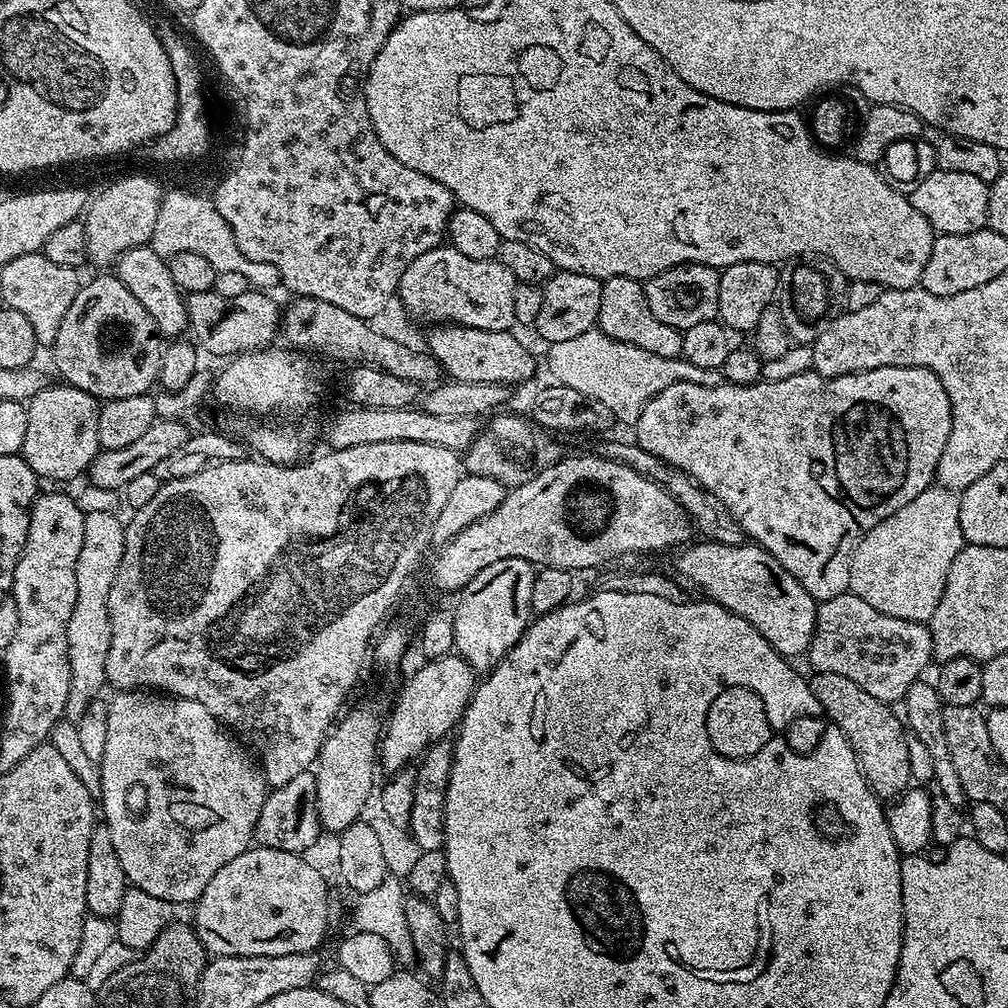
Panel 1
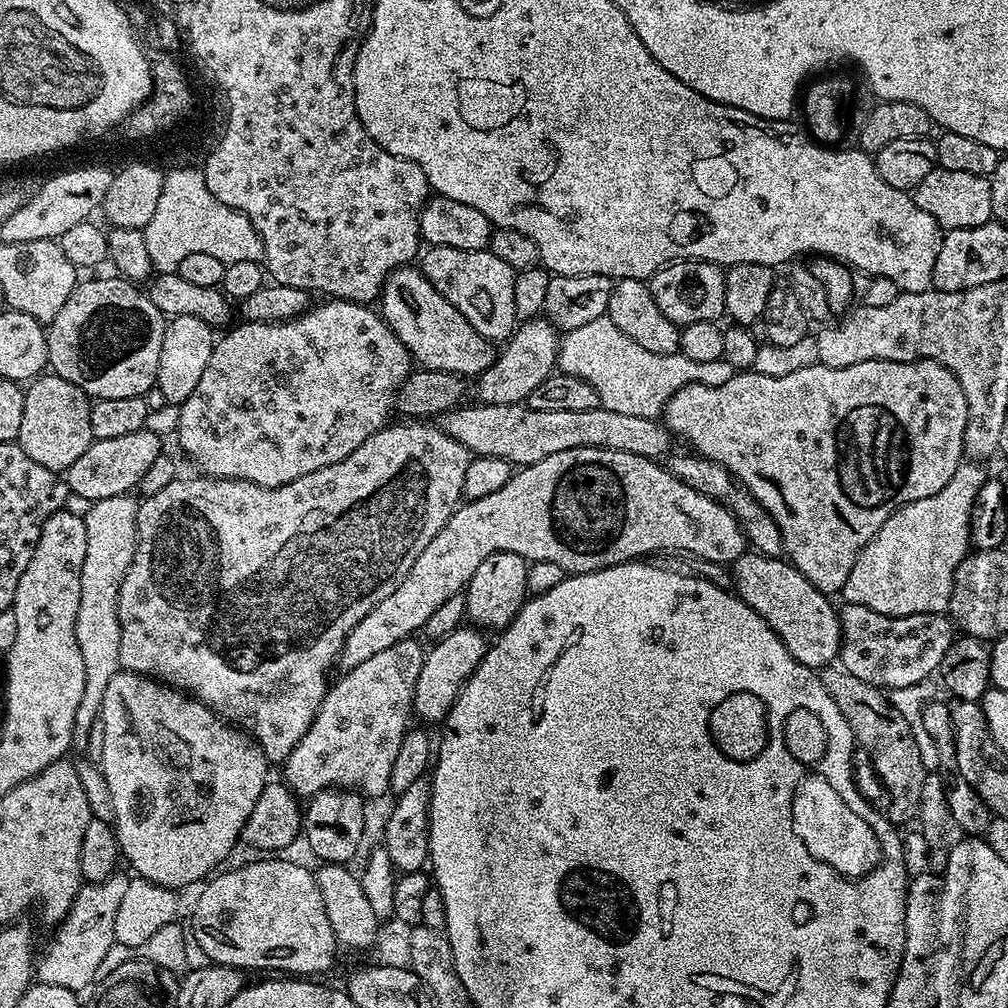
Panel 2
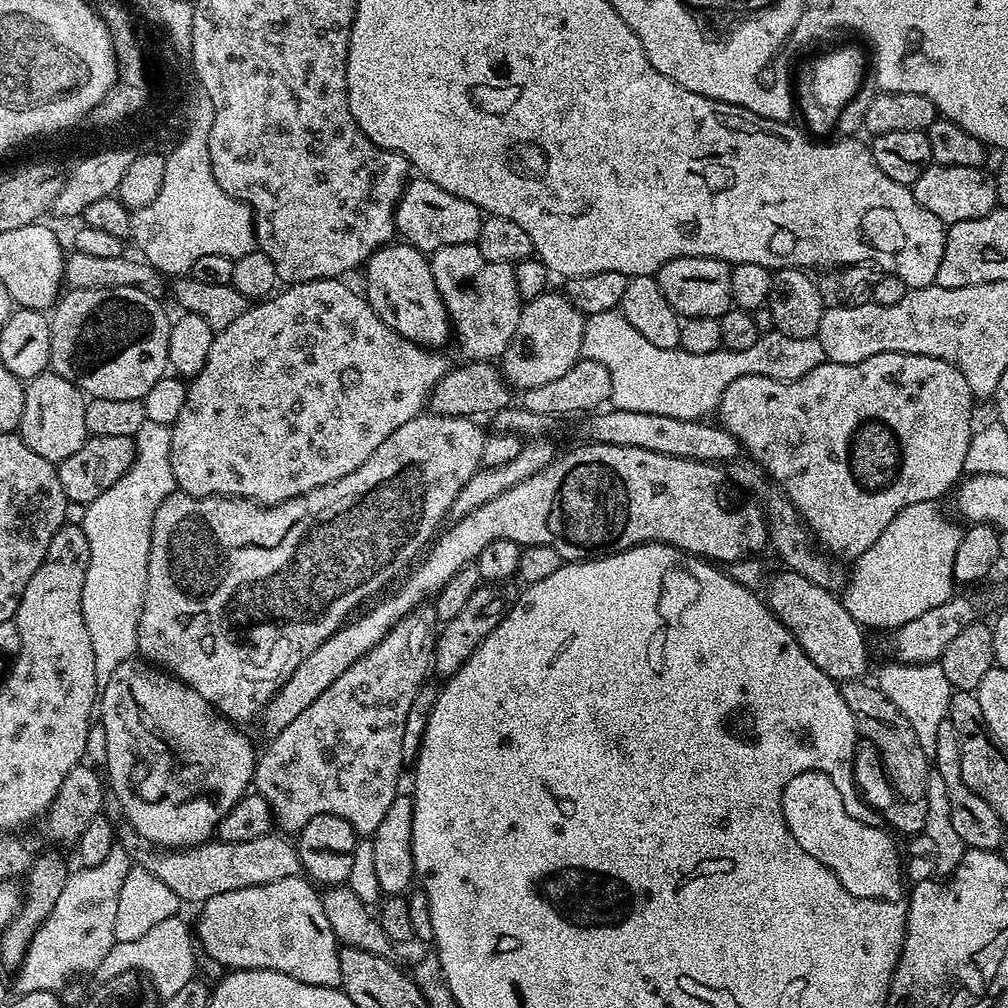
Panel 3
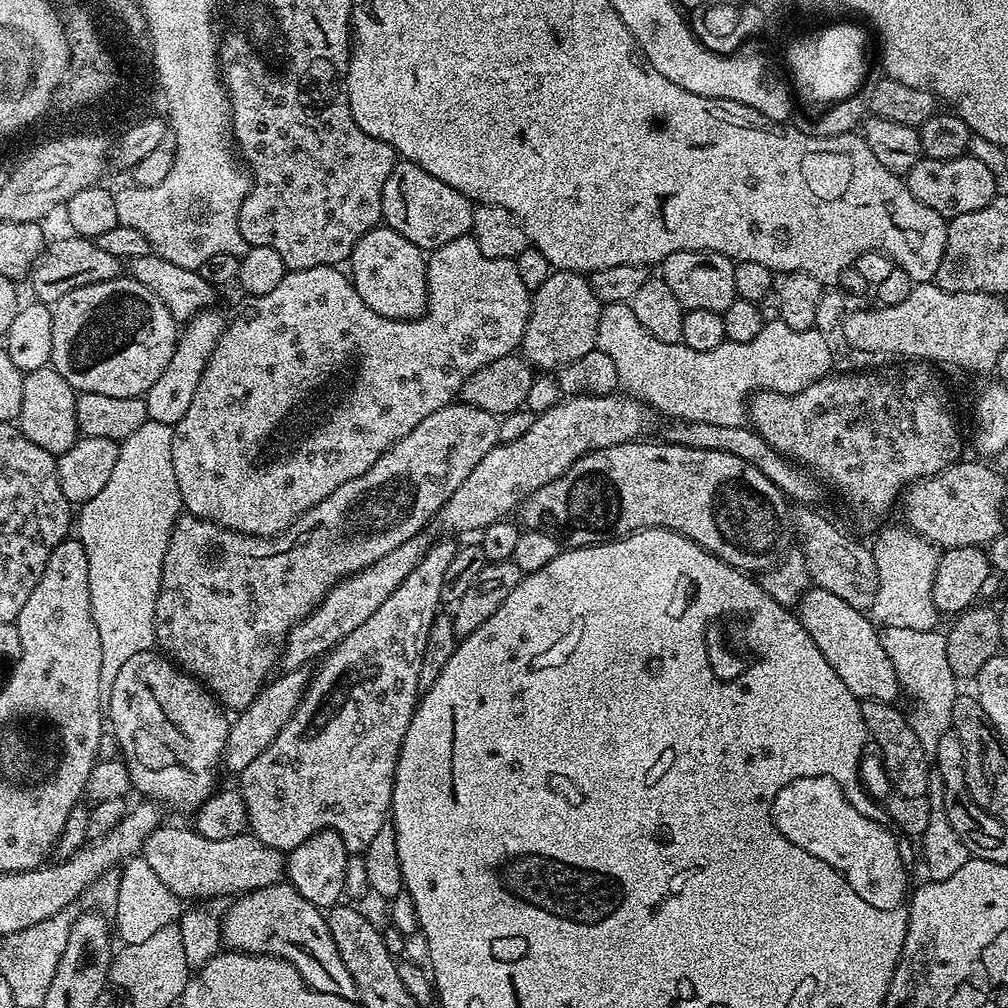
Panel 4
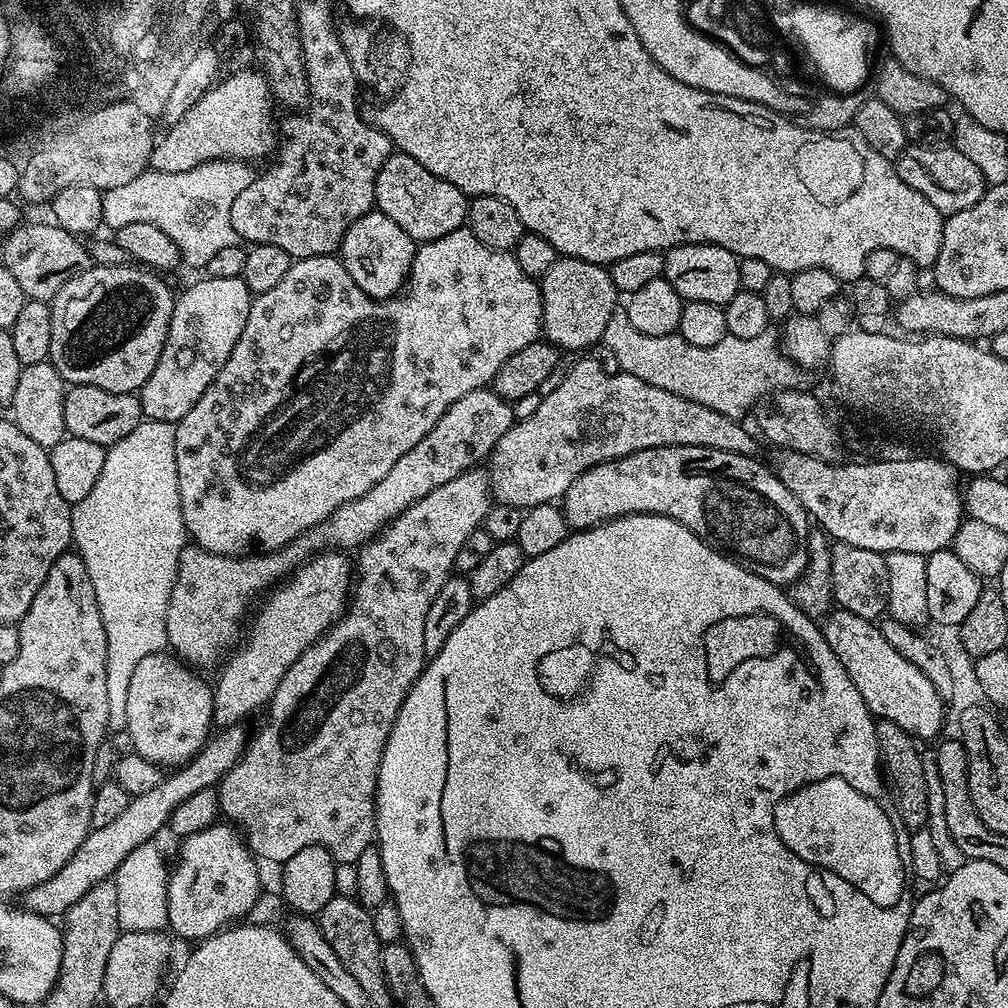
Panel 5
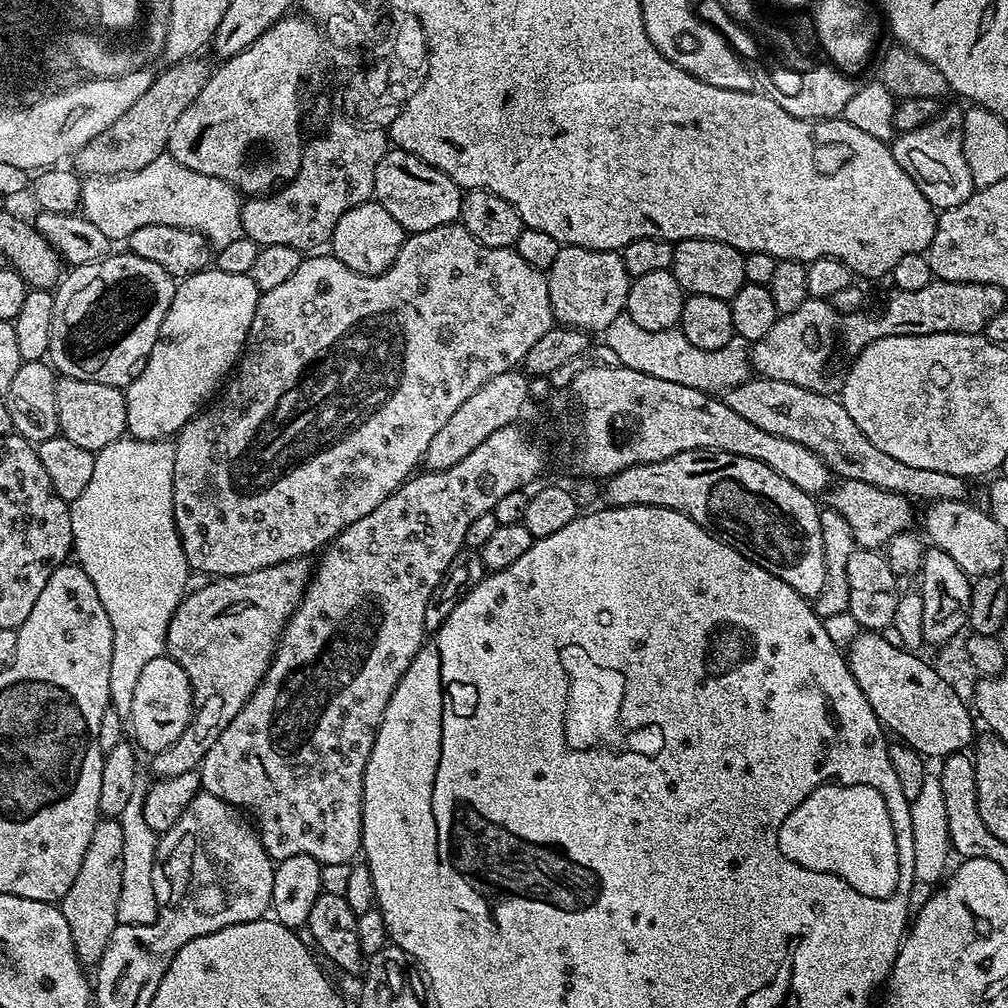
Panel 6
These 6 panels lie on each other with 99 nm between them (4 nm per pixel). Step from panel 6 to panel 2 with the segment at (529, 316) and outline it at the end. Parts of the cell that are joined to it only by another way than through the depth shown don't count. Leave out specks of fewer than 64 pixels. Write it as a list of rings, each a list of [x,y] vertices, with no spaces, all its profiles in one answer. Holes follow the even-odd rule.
[[[429,247],[420,260],[420,269],[438,292],[462,313],[487,340],[507,341],[516,331],[518,321],[514,310],[514,278],[516,273],[502,258],[490,251],[467,252],[453,248]],[[342,300],[342,306],[348,308],[348,314],[344,314],[338,322],[334,318],[332,326],[322,330],[320,342],[316,344],[316,356],[304,356],[304,348],[308,344],[314,346],[316,340],[316,316],[312,316],[312,328],[304,328],[304,334],[238,334],[242,330],[242,322],[229,327],[227,331],[215,341],[215,348],[210,354],[210,360],[206,363],[206,370],[202,373],[202,378],[198,381],[198,386],[191,391],[184,404],[179,405],[180,421],[175,430],[175,435],[180,436],[180,448],[186,455],[192,456],[192,460],[201,468],[203,475],[208,478],[219,478],[221,480],[245,480],[254,482],[258,486],[267,488],[277,488],[283,484],[294,482],[302,474],[314,474],[314,470],[322,470],[322,466],[334,466],[334,462],[342,462],[366,438],[374,435],[377,430],[385,427],[389,421],[389,414],[392,414],[396,392],[401,383],[412,371],[412,359],[408,351],[402,346],[401,340],[388,328],[388,324],[380,314],[367,305],[350,303]]]

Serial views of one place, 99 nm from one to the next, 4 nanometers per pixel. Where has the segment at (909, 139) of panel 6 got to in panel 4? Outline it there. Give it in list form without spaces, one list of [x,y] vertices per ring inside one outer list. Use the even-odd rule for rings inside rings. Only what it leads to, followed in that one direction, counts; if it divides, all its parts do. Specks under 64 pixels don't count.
[[[971,154],[949,160],[921,158],[906,177],[910,194],[914,194],[914,198],[918,198],[922,206],[930,206],[930,210],[934,210],[947,221],[958,218],[958,214],[982,210],[982,206],[989,204],[998,194],[996,182],[998,176]]]

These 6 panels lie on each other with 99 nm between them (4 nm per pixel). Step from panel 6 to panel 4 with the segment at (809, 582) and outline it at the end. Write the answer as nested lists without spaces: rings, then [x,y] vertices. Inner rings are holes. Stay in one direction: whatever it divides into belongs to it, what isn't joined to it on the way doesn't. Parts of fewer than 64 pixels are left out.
[[[629,442],[587,452],[585,456],[578,458],[578,462],[571,464],[562,475],[554,478],[554,482],[546,482],[546,486],[534,490],[534,494],[524,499],[518,509],[518,517],[520,516],[521,520],[519,523],[525,529],[536,528],[540,532],[550,534],[565,549],[605,544],[611,540],[618,540],[621,536],[628,536],[632,532],[641,532],[643,528],[665,528],[690,538],[695,544],[705,548],[711,556],[717,556],[732,568],[739,568],[740,571],[749,574],[767,572],[789,551],[794,540],[794,512],[791,507],[788,509],[789,498],[778,490],[778,486],[774,486],[774,482],[770,482],[770,478],[766,478],[766,474],[762,474],[762,470],[754,470],[750,462],[742,462],[742,458],[734,458],[734,454],[722,454],[722,450],[690,450],[690,446],[678,446],[667,442],[644,443],[648,442]]]

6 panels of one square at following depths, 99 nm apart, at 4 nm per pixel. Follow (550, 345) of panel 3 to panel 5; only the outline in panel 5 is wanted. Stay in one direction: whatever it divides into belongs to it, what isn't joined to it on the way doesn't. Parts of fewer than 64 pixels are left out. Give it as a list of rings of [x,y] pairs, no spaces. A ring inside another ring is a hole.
[[[560,256],[554,266],[546,270],[539,285],[542,294],[543,339],[565,353],[580,352],[588,347],[591,349],[603,341],[606,322],[610,322],[610,314],[618,311],[618,293],[605,265],[573,256]]]

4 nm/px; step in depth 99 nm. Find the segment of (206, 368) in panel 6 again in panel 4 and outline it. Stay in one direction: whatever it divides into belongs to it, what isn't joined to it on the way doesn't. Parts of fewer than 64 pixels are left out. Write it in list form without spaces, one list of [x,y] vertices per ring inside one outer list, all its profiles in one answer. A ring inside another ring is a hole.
[[[207,310],[192,317],[179,329],[170,363],[166,365],[166,370],[162,370],[158,382],[154,382],[154,386],[150,386],[143,397],[150,420],[174,426],[182,414],[186,414],[194,398],[194,390],[198,390],[198,382],[202,382],[202,370],[206,370],[206,362],[210,362],[210,354],[214,354],[214,346],[225,327],[225,317],[220,317],[216,310]]]

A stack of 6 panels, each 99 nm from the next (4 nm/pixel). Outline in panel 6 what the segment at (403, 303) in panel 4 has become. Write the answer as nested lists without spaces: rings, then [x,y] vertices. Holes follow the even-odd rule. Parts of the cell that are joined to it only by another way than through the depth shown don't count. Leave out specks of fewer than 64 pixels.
[[[371,199],[354,206],[354,210],[346,210],[346,214],[338,218],[338,226],[334,226],[330,241],[330,252],[338,258],[338,262],[350,266],[350,270],[363,276],[377,276],[392,265],[394,258],[398,258],[398,250],[405,239],[404,227],[396,221],[394,214]]]

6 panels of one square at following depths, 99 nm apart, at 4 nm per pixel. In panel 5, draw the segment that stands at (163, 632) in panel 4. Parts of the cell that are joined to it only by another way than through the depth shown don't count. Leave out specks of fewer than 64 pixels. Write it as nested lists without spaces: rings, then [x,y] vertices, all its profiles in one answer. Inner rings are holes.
[[[485,386],[470,390],[470,394],[466,394],[462,398],[458,398],[458,402],[454,402],[450,406],[450,410],[446,410],[446,414],[442,414],[442,418],[438,418],[438,422],[434,422],[434,430],[430,430],[430,434],[426,434],[426,438],[422,438],[422,442],[418,442],[418,446],[414,446],[414,450],[406,450],[406,454],[402,454],[402,458],[398,458],[398,462],[394,462],[394,466],[390,466],[390,474],[386,474],[386,478],[382,478],[382,482],[378,482],[370,490],[366,490],[366,494],[362,494],[362,498],[354,498],[354,502],[346,502],[338,510],[334,510],[334,514],[330,514],[322,521],[318,527],[310,529],[308,532],[301,532],[298,538],[294,538],[292,542],[284,548],[279,548],[276,552],[265,552],[254,556],[223,556],[222,554],[214,554],[205,548],[195,546],[186,546],[180,555],[178,562],[178,574],[174,578],[174,590],[170,590],[170,602],[166,610],[166,634],[168,635],[168,648],[179,659],[187,662],[192,666],[200,666],[196,664],[212,664],[215,665],[221,659],[220,651],[235,638],[240,632],[240,623],[244,620],[244,615],[248,612],[248,607],[252,604],[252,596],[259,597],[261,594],[267,593],[273,586],[281,583],[293,570],[300,567],[305,560],[325,551],[325,550],[353,550],[359,549],[361,546],[368,543],[381,528],[388,527],[397,516],[400,516],[414,502],[418,502],[418,498],[426,498],[426,494],[430,494],[430,490],[438,490],[438,486],[446,486],[446,482],[450,482],[454,478],[458,478],[458,474],[468,472],[471,468],[477,467],[481,462],[487,461],[492,455],[492,451],[496,449],[498,438],[502,438],[502,434],[506,434],[506,430],[510,430],[510,426],[514,423],[512,415],[512,404],[509,401],[502,399],[498,393],[491,387]]]

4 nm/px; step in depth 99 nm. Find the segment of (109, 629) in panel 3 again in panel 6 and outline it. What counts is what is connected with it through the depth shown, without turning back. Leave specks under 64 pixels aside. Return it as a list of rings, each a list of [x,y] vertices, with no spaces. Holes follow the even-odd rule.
[[[121,438],[110,442],[110,446],[106,446],[101,452],[95,453],[94,475],[90,477],[86,490],[82,490],[82,494],[78,494],[78,498],[71,501],[70,504],[72,510],[72,546],[75,563],[79,564],[82,570],[86,570],[90,582],[94,582],[94,590],[98,590],[98,598],[102,598],[102,610],[106,610],[106,618],[110,618],[110,630],[114,634],[114,650],[110,658],[110,706],[123,718],[128,718],[132,715],[134,690],[136,689],[139,676],[142,675],[142,669],[153,658],[165,655],[168,646],[166,634],[170,626],[170,618],[181,600],[184,599],[186,589],[189,587],[188,576],[190,577],[190,569],[186,562],[186,554],[182,550],[182,542],[176,529],[176,523],[174,522],[175,449],[175,443],[171,439],[133,440],[131,438]]]

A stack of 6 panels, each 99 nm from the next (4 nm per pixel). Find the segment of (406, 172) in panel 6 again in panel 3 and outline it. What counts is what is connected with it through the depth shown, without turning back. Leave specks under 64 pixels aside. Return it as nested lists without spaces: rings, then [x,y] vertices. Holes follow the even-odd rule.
[[[423,178],[409,179],[396,207],[397,233],[425,254],[437,252],[442,246],[475,244],[483,221],[484,216],[474,202],[458,198],[450,190],[442,190],[442,186],[434,186],[434,182]]]

